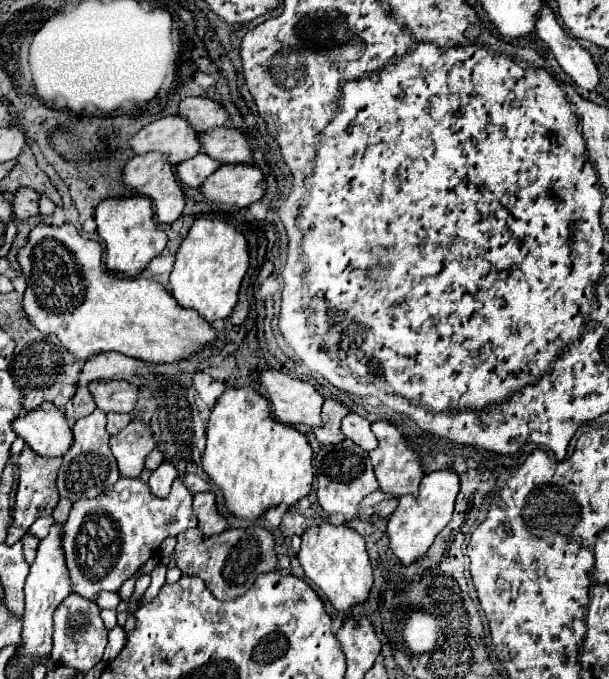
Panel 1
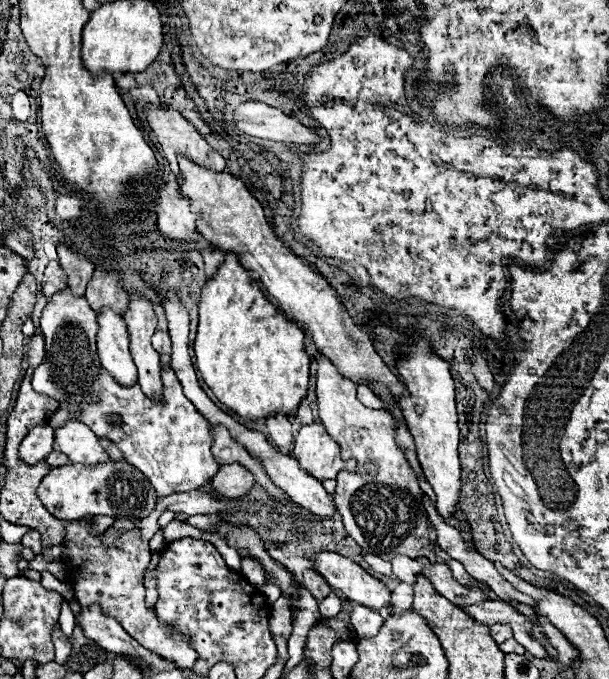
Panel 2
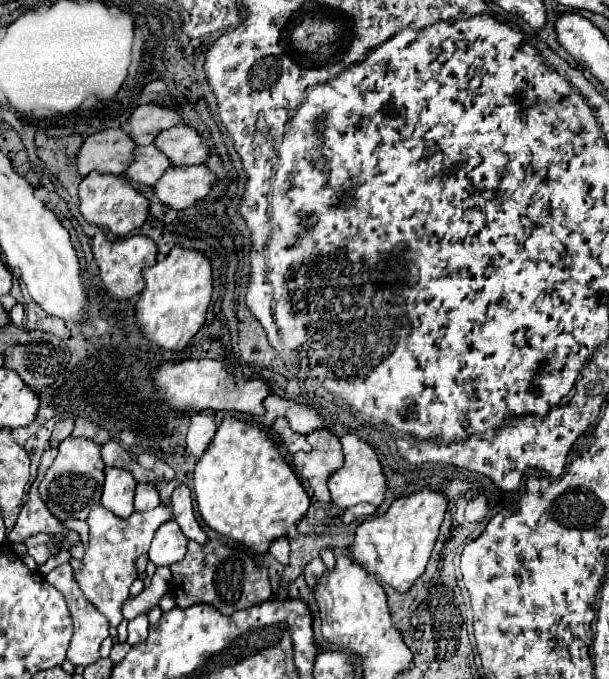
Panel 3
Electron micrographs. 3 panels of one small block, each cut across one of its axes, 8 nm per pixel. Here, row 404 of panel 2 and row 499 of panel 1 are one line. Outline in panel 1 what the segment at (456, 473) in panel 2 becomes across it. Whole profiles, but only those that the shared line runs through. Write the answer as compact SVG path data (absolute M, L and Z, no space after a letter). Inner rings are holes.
M436 470L422 478L420 484L420 496L402 496L396 512L388 518L388 536L390 536L390 548L398 556L398 560L408 566L422 558L426 550L432 546L438 532L452 520L454 500L460 490L460 478L452 470Z

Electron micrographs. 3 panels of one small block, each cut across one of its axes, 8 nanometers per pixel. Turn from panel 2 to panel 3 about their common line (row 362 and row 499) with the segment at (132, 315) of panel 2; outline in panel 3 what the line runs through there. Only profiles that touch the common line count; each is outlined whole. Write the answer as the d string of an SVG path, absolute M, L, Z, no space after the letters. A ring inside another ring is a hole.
M138 484L136 486L136 510L152 510L160 504L160 498L158 498L158 490L154 484Z

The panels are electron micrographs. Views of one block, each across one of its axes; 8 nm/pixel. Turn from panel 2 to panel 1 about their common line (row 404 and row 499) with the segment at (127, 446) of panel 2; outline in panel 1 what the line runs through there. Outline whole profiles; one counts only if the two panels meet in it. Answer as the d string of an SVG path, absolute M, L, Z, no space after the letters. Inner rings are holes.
M184 474L174 480L172 492L166 498L154 496L140 478L120 478L112 488L106 488L104 494L74 502L64 524L62 548L76 594L94 600L100 590L118 592L124 580L134 576L138 568L152 558L156 544L196 526L192 492L184 486L182 476Z

